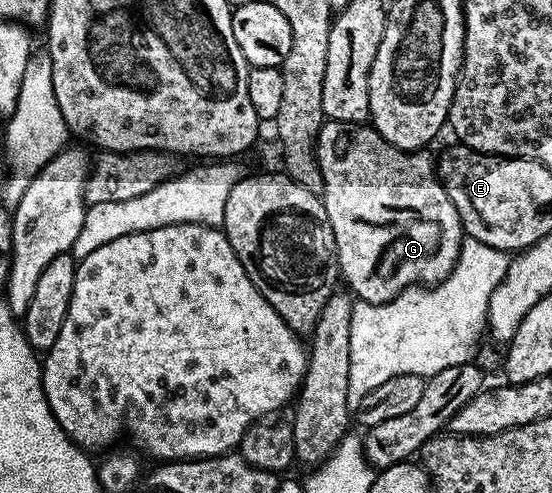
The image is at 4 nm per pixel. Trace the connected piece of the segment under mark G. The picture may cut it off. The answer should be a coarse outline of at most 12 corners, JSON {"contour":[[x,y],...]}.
{"contour":[[316,138],[338,272],[383,305],[436,286],[462,220],[426,151]]}

